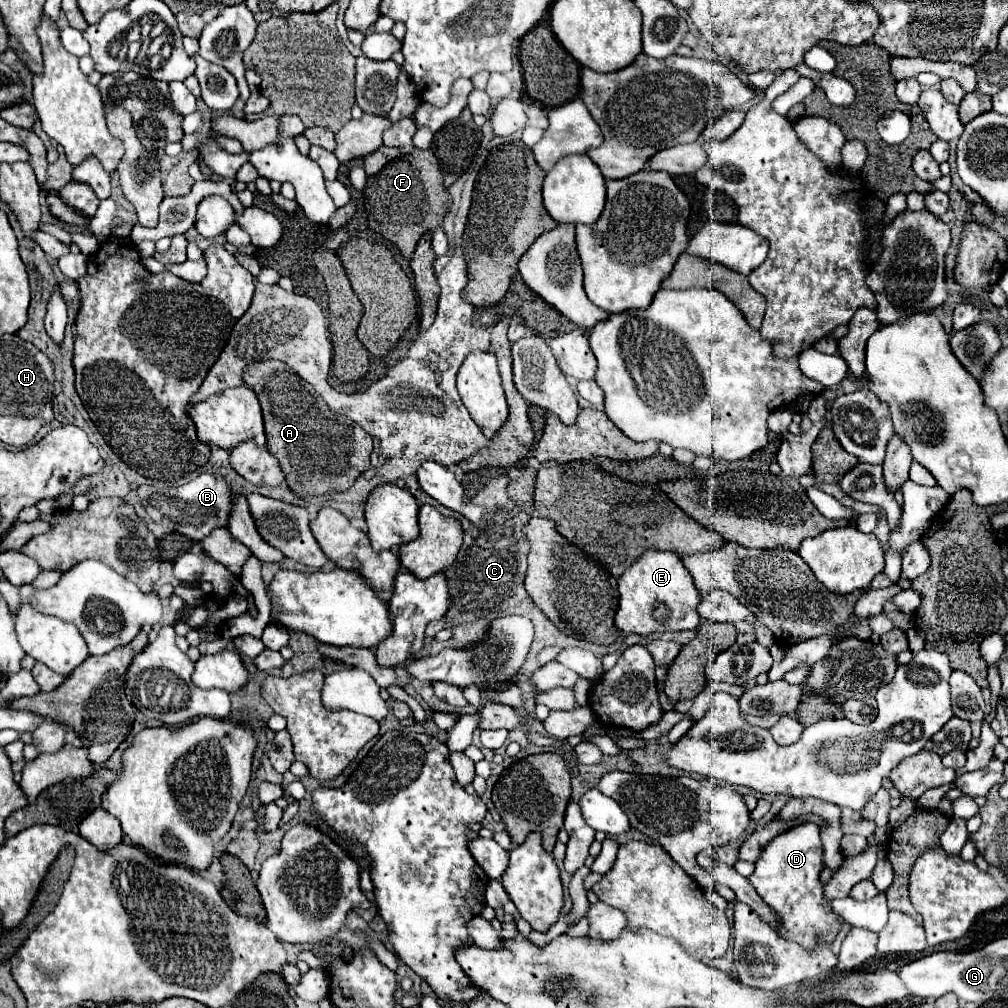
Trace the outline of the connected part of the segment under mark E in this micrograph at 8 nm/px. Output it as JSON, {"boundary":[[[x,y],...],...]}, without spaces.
{"boundary":[[[644,551],[620,577],[618,577],[618,611],[614,617],[616,629],[622,633],[636,633],[636,635],[650,635],[650,633],[664,633],[664,631],[686,631],[696,629],[700,621],[700,613],[696,611],[700,603],[700,593],[692,583],[688,569],[682,565],[682,559],[670,551]]]}

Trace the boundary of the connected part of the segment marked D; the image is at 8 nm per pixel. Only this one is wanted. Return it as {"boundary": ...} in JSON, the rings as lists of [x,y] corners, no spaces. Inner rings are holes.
{"boundary":[[[800,823],[792,829],[788,829],[786,833],[780,833],[778,837],[774,837],[762,851],[754,873],[748,877],[748,881],[752,883],[752,887],[756,889],[756,893],[782,917],[782,929],[780,935],[796,941],[798,945],[806,947],[806,949],[814,949],[816,945],[830,945],[836,937],[836,933],[840,931],[840,921],[838,917],[832,913],[830,907],[830,919],[820,919],[822,917],[822,905],[824,905],[824,895],[822,895],[822,885],[818,881],[818,875],[822,871],[822,845],[820,845],[820,829],[816,823]]]}

